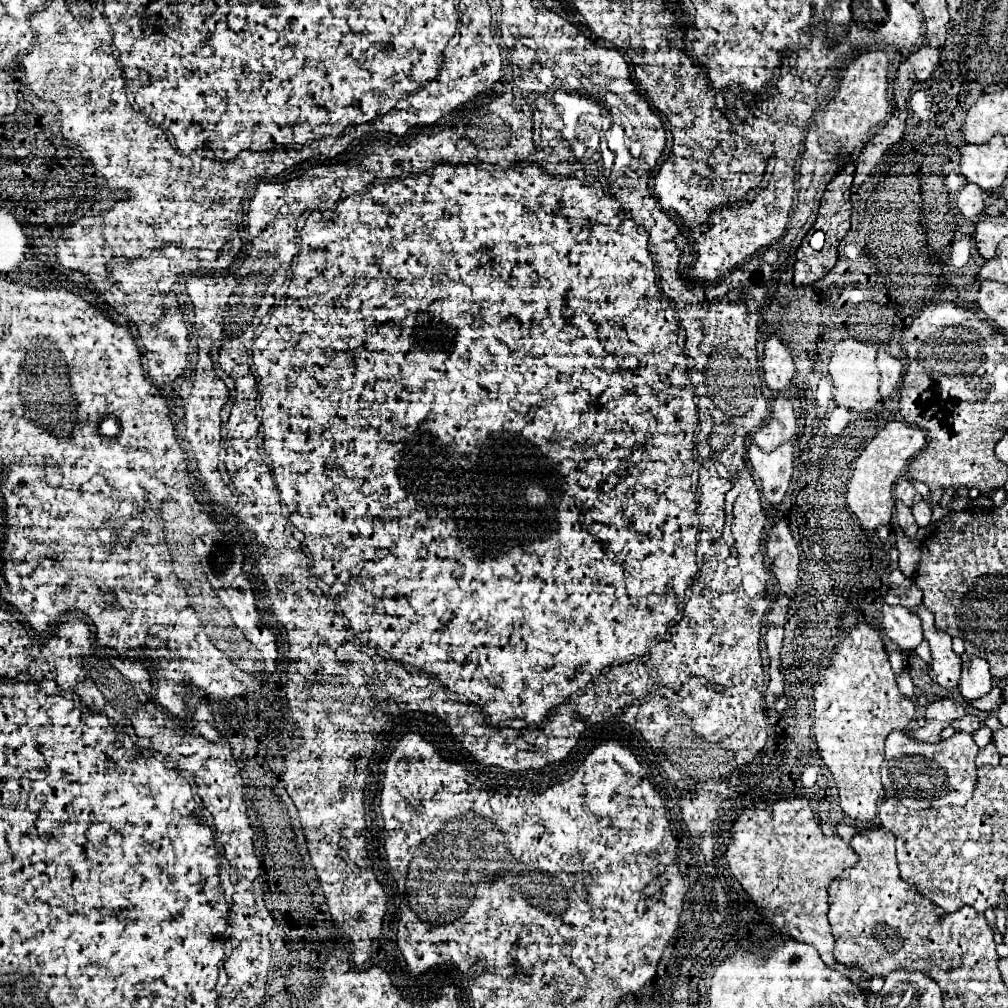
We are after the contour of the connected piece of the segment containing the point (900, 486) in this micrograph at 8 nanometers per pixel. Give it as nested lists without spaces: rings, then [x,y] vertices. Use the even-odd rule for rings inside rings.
[[[905,476],[897,480],[897,486],[895,486],[895,496],[897,496],[901,502],[905,502],[907,506],[913,506],[915,502],[919,502],[919,500],[921,500],[921,494],[913,488],[911,480],[907,480]]]

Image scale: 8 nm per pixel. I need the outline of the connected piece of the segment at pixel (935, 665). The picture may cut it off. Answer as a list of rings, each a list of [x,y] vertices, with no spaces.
[[[923,604],[917,608],[917,616],[921,618],[923,634],[931,648],[929,678],[943,688],[955,688],[961,676],[961,658],[951,648],[951,636],[935,628],[933,614]]]

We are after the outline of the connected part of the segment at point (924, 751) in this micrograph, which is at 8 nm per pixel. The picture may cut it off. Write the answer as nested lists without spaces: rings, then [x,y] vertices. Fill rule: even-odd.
[[[891,732],[885,742],[885,762],[881,766],[883,786],[893,790],[911,810],[967,804],[973,796],[973,784],[977,782],[977,750],[977,744],[967,732],[955,732],[939,744],[925,744],[909,738],[905,732]]]

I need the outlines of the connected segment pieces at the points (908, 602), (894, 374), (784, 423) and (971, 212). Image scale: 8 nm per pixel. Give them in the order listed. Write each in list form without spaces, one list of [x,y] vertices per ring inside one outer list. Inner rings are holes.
[[[905,580],[901,586],[895,586],[885,596],[887,604],[901,604],[905,608],[917,608],[921,604],[921,590],[913,580]]]
[[[879,350],[875,356],[875,364],[879,370],[879,394],[889,394],[893,386],[899,388],[901,376],[903,376],[901,362],[895,356],[891,356],[889,352]]]
[[[777,396],[777,408],[771,410],[771,420],[767,426],[759,428],[755,432],[755,444],[769,452],[777,448],[783,442],[789,442],[795,436],[795,412],[791,406],[791,400],[785,396]]]
[[[965,182],[957,188],[957,200],[953,200],[953,204],[957,204],[957,212],[961,212],[965,220],[975,220],[985,206],[985,192],[975,184]]]

